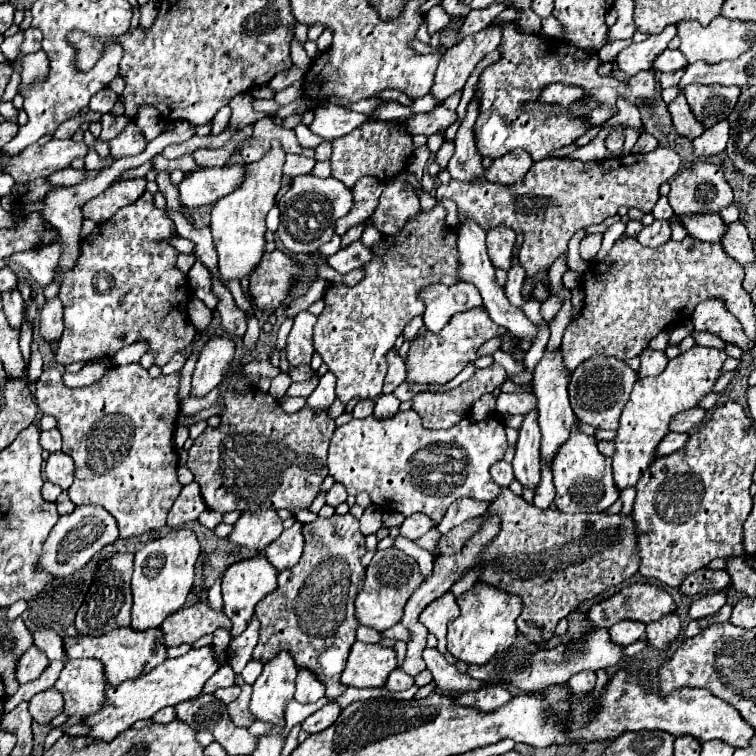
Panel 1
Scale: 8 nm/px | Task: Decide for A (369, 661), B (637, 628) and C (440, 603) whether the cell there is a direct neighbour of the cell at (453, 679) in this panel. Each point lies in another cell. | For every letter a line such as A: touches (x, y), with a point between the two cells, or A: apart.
A: apart
B: apart
C: touches (439, 651)

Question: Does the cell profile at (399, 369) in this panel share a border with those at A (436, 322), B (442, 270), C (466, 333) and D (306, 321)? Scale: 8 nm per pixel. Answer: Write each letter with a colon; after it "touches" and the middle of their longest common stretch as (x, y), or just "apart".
A: apart
B: touches (386, 369)
C: touches (405, 369)
D: apart

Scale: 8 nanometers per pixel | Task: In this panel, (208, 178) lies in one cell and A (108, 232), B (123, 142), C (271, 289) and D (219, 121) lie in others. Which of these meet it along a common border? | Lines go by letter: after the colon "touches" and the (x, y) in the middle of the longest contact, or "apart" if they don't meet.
A: apart
B: apart
C: apart
D: apart

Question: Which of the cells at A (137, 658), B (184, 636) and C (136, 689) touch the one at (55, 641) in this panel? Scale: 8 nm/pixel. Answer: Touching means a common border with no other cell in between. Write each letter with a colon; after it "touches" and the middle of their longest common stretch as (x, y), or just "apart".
A: touches (63, 647)
B: apart
C: apart

